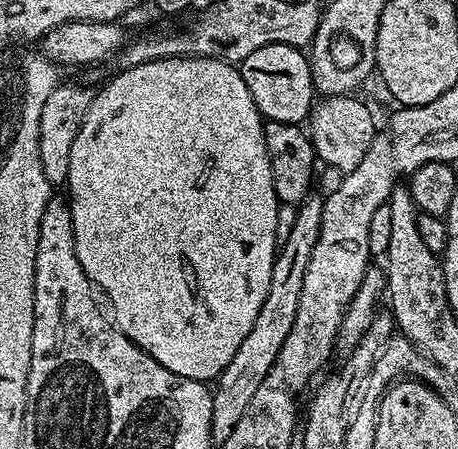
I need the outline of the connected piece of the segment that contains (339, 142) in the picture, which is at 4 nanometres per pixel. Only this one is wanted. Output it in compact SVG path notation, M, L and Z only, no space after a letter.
M352 94L327 95L314 102L313 110L309 112L307 120L307 134L313 142L313 154L329 167L334 167L337 173L344 173L355 169L359 161L363 161L364 154L371 147L375 134L373 115L369 107L361 99L353 99Z

